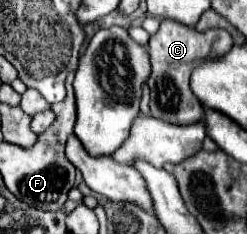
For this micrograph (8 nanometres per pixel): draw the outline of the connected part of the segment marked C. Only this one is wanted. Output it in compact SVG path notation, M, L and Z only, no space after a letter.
M162 20L160 30L148 42L148 50L152 58L152 76L148 80L148 86L150 86L150 98L152 98L150 110L154 118L160 118L170 124L178 124L178 126L196 124L202 120L204 106L190 88L190 76L198 64L210 58L208 54L212 54L214 50L216 34L218 34L216 28L206 32L196 32L178 22Z

